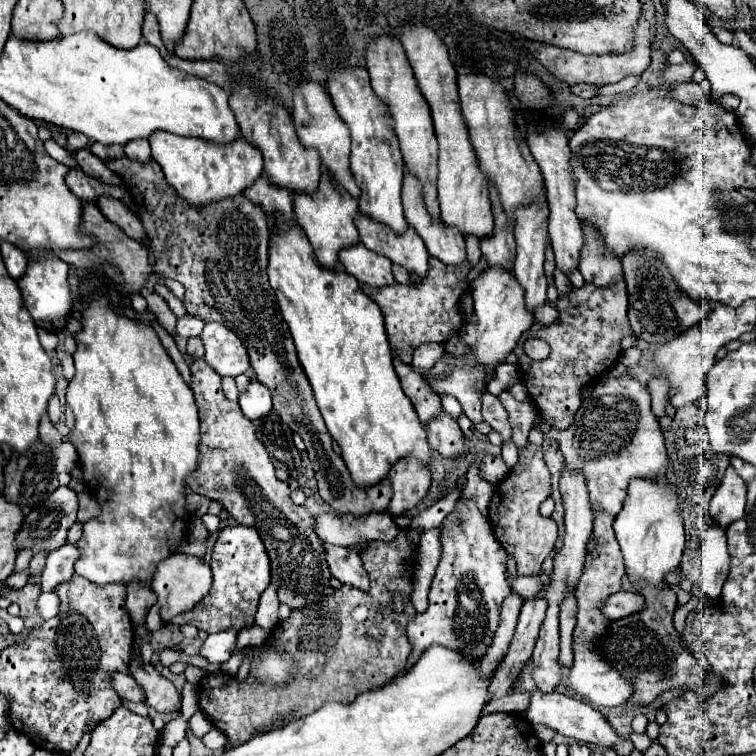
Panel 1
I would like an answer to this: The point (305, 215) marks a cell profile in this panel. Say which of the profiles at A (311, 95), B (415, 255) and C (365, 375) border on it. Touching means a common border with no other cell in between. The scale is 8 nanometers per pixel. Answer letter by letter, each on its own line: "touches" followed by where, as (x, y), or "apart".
A: touches (338, 183)
B: touches (356, 226)
C: touches (313, 250)

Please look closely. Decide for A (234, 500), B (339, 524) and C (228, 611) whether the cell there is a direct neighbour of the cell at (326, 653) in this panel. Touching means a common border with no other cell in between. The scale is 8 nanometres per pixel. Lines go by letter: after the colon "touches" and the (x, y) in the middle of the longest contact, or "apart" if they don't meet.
A: touches (314, 603)
B: touches (385, 540)
C: apart

